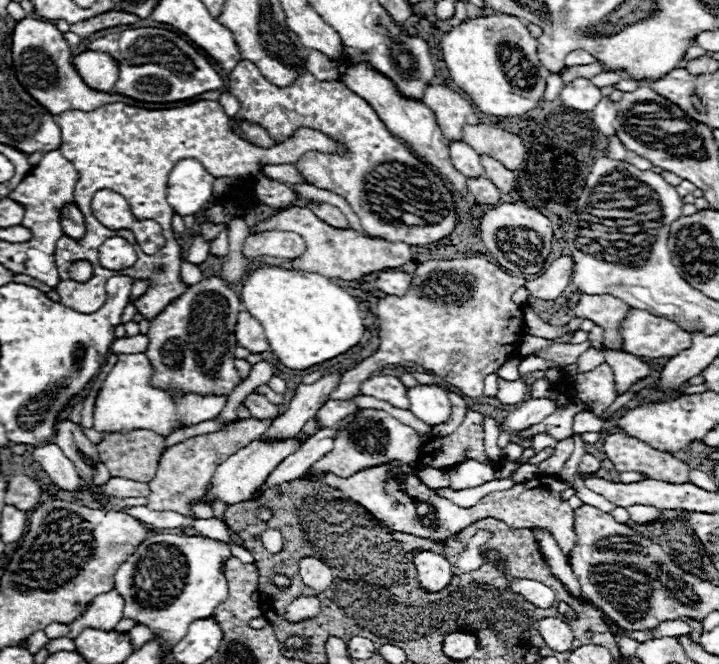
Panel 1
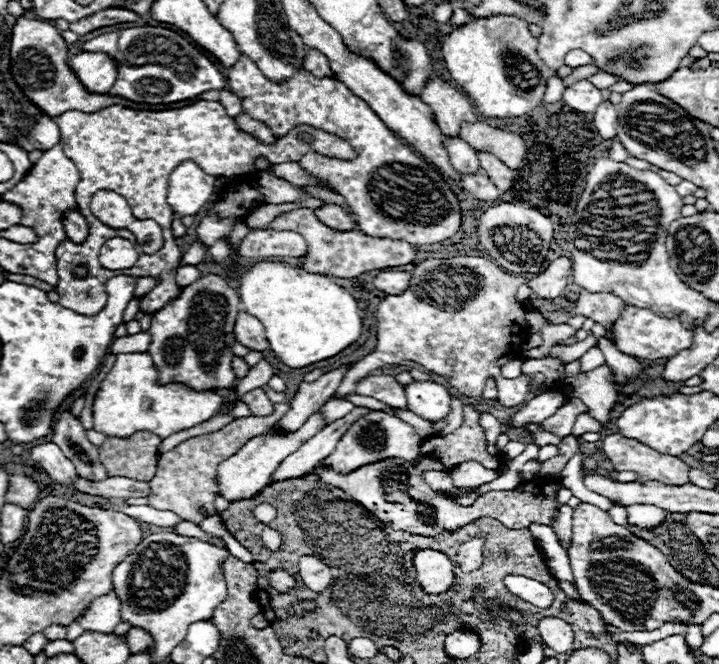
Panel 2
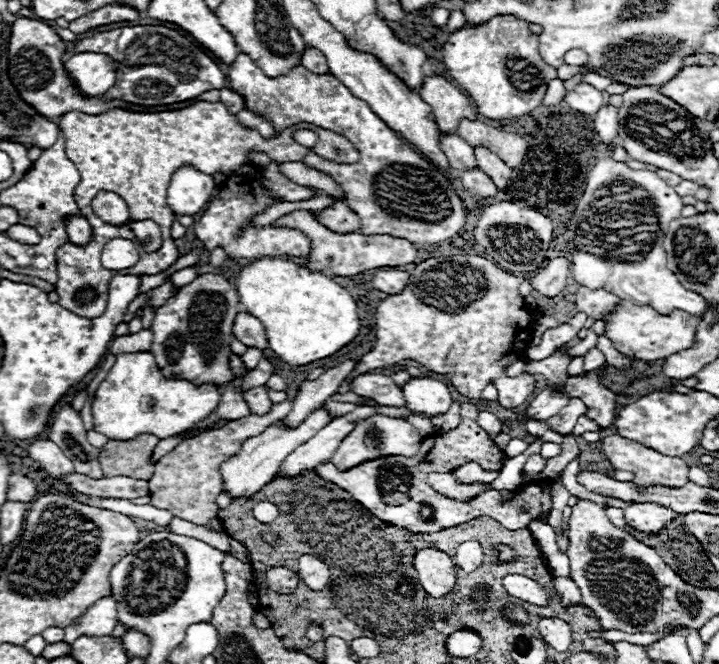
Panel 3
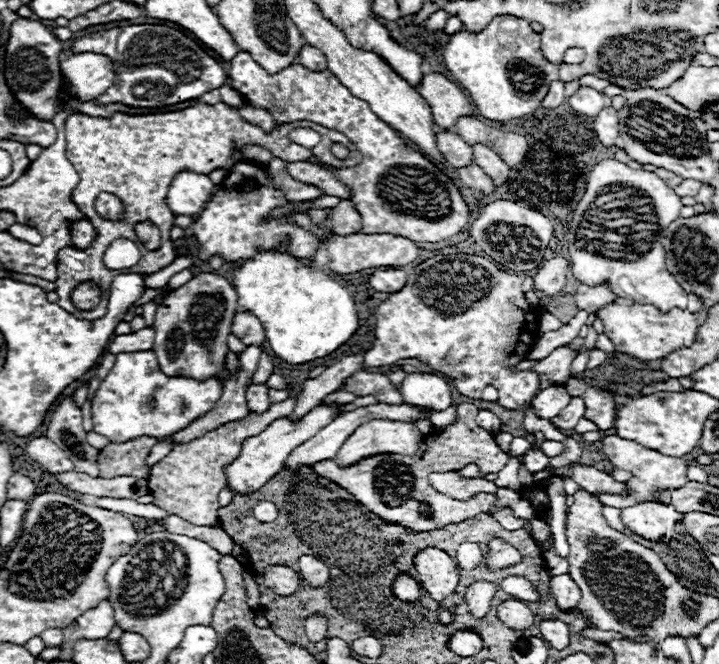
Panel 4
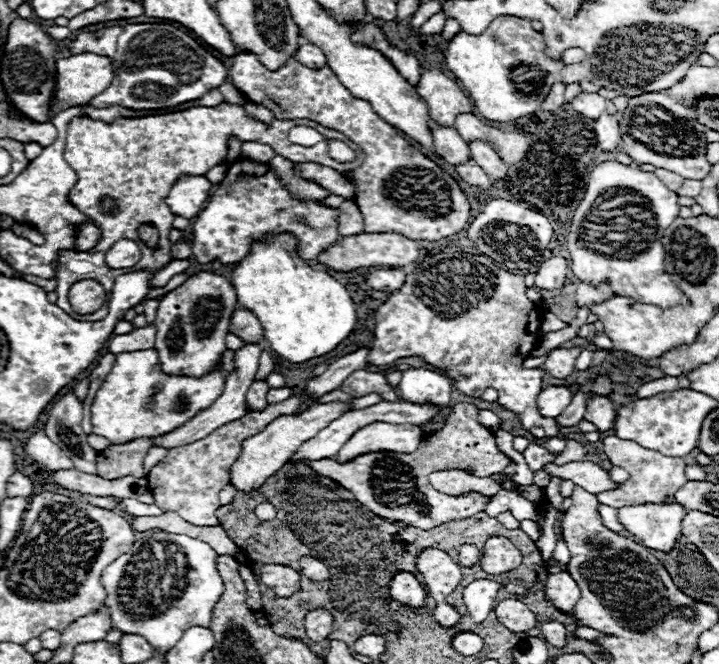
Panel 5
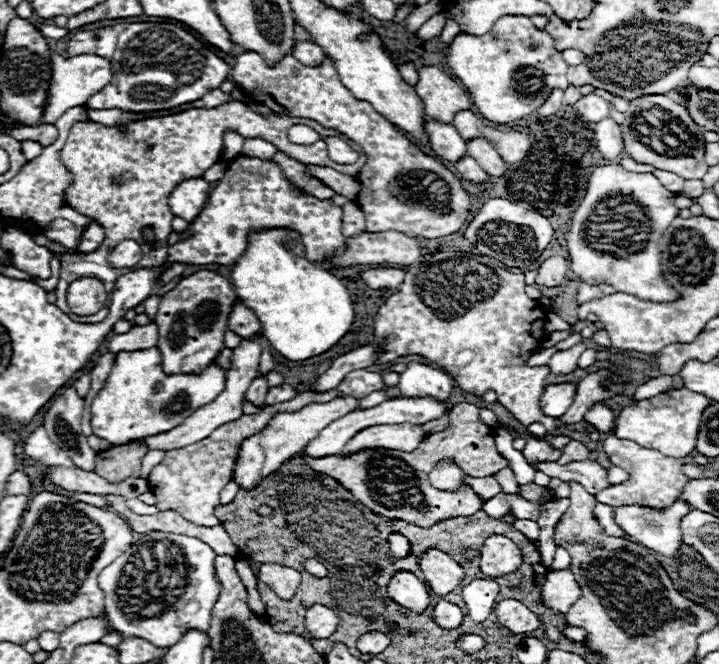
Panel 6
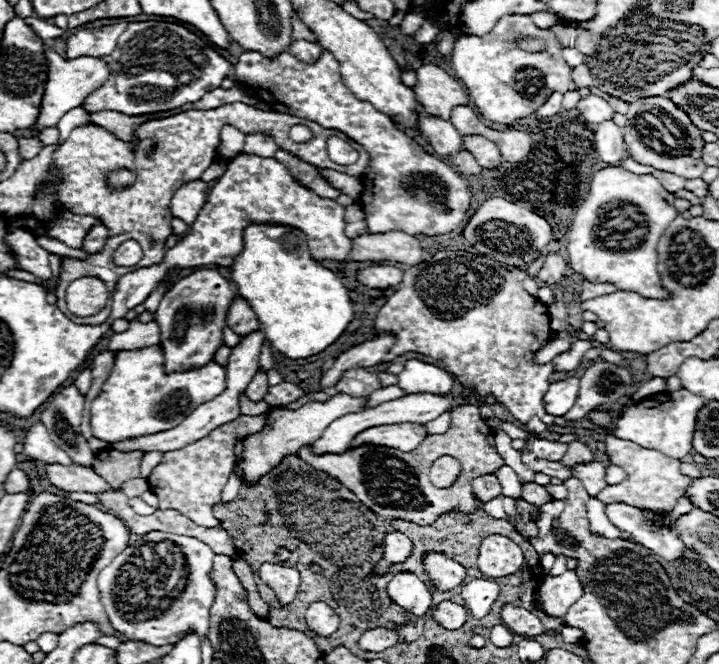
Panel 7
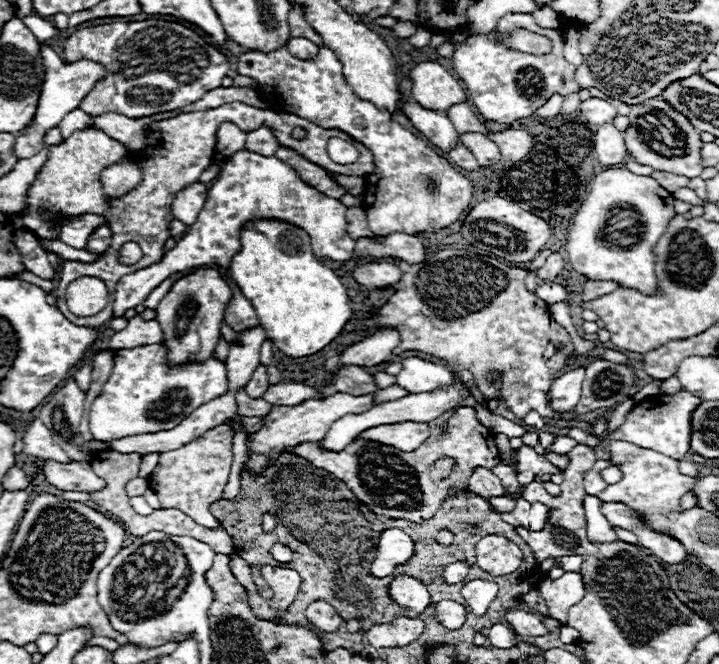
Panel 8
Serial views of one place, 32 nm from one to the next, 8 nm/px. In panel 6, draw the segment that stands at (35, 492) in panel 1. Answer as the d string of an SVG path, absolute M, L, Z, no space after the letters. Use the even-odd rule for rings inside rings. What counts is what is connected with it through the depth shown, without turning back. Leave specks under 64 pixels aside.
M16 470L8 476L8 482L6 482L6 492L8 494L30 494L30 490L32 490L30 478L24 472Z

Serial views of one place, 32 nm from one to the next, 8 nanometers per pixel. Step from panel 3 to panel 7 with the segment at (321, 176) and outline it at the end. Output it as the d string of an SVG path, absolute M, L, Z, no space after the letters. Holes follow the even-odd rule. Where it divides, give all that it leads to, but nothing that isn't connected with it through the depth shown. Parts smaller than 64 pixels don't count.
M322 168L322 174L330 180L330 184L334 184L338 190L342 190L342 194L348 194L350 198L358 198L364 190L362 178L346 176L346 174L340 174L340 172L330 172L330 170L324 170L324 168Z

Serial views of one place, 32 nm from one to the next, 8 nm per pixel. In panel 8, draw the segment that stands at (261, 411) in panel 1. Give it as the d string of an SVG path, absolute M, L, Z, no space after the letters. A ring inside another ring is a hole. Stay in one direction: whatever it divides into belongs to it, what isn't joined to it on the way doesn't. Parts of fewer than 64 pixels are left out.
M260 364L260 366L254 370L250 382L246 384L246 394L252 396L252 398L262 398L264 392L268 390L268 386L270 386L270 384L268 384L268 376L266 376L266 368Z

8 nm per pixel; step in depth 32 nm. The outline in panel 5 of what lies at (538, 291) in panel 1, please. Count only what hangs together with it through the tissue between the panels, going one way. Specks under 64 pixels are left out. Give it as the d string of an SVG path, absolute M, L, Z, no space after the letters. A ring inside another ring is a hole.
M562 256L548 258L536 272L536 286L544 290L558 290L564 286L568 272L568 260Z

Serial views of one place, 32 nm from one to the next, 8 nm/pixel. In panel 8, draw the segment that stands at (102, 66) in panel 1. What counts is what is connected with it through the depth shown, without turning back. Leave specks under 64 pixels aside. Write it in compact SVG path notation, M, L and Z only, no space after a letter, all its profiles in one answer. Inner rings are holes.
M40 42L42 48L42 64L44 64L44 84L42 84L42 92L38 98L38 108L36 114L32 118L32 122L16 136L16 144L14 144L14 154L18 158L30 158L34 154L38 154L42 148L46 148L44 144L44 136L50 128L58 126L62 122L62 118L72 112L74 108L80 106L82 98L86 96L86 92L90 92L90 88L104 78L104 68L100 64L88 62L88 60L80 60L74 64L64 64L62 58L44 42Z

